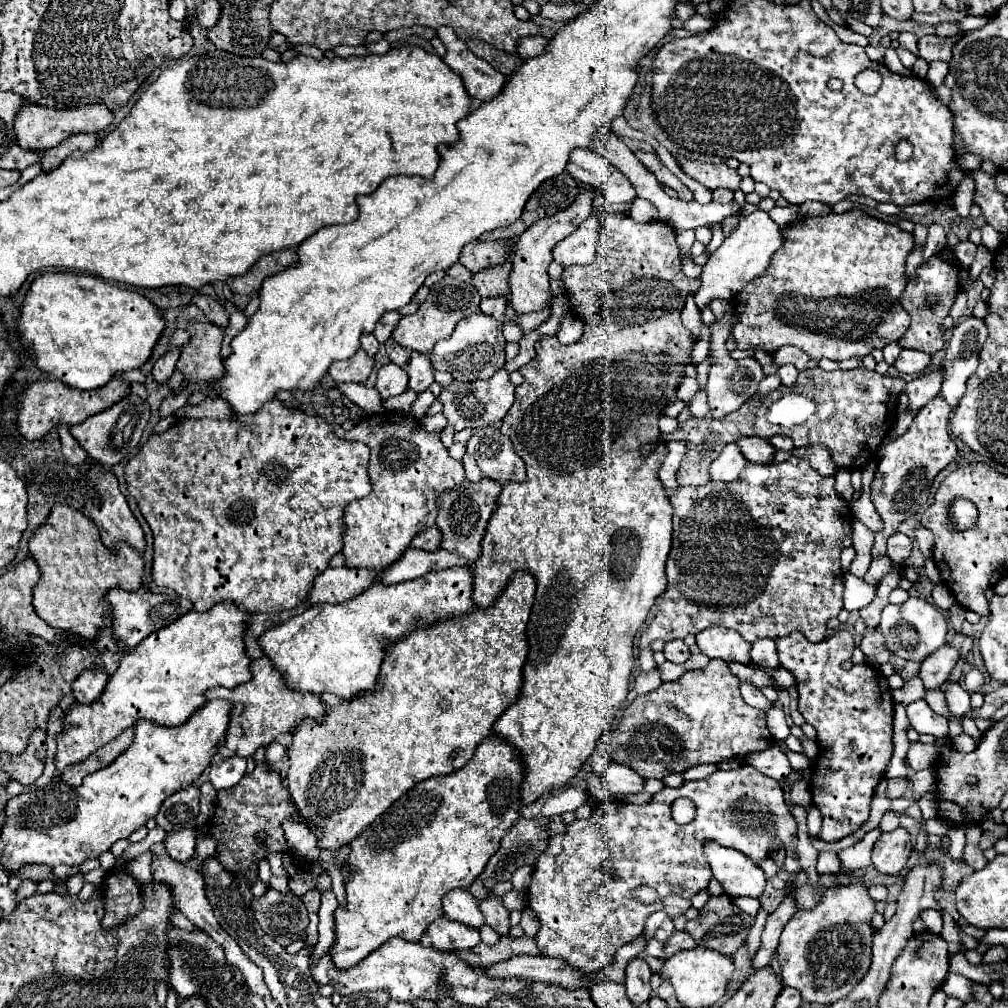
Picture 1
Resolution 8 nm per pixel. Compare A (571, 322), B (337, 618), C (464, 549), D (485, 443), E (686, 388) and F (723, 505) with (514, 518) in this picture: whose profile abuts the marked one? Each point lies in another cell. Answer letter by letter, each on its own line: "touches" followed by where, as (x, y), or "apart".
A: touches (581, 334)
B: touches (472, 586)
C: touches (487, 524)
D: touches (517, 455)
E: touches (677, 388)
F: touches (670, 547)

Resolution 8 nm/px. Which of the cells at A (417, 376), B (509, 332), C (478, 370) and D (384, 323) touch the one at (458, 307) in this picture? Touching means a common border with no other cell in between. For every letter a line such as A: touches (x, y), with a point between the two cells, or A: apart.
A: touches (420, 352)
B: apart
C: touches (453, 330)
D: touches (395, 326)

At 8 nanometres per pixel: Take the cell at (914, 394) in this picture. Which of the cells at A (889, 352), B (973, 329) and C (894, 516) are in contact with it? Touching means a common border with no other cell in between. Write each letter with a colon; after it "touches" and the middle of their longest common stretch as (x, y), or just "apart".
A: apart
B: touches (943, 379)
C: touches (927, 402)

